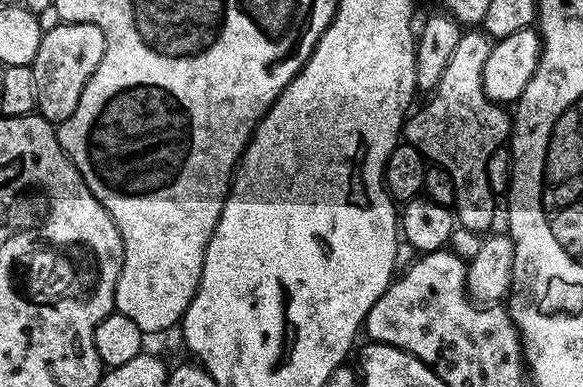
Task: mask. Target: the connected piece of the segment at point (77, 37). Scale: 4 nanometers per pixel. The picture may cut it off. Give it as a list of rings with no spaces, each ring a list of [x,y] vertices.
[[[60,22],[52,31],[43,33],[41,49],[37,49],[37,57],[33,64],[37,81],[38,114],[48,123],[56,125],[64,123],[77,109],[77,101],[81,101],[81,93],[87,84],[87,73],[94,67],[99,54],[103,53],[104,40],[100,38],[95,27],[83,27],[80,23]]]

